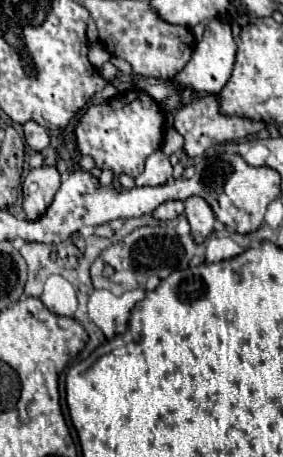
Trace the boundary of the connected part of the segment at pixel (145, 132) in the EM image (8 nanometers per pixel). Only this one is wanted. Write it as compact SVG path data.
M136 89L118 93L116 97L112 97L106 103L90 105L80 115L80 119L74 127L74 147L76 147L78 155L80 157L90 155L98 169L102 169L102 171L110 169L116 177L130 175L132 179L136 179L144 171L146 159L162 145L162 139L164 139L164 111L160 109L160 105L156 101L152 101L152 97L148 97L144 91L136 91Z

